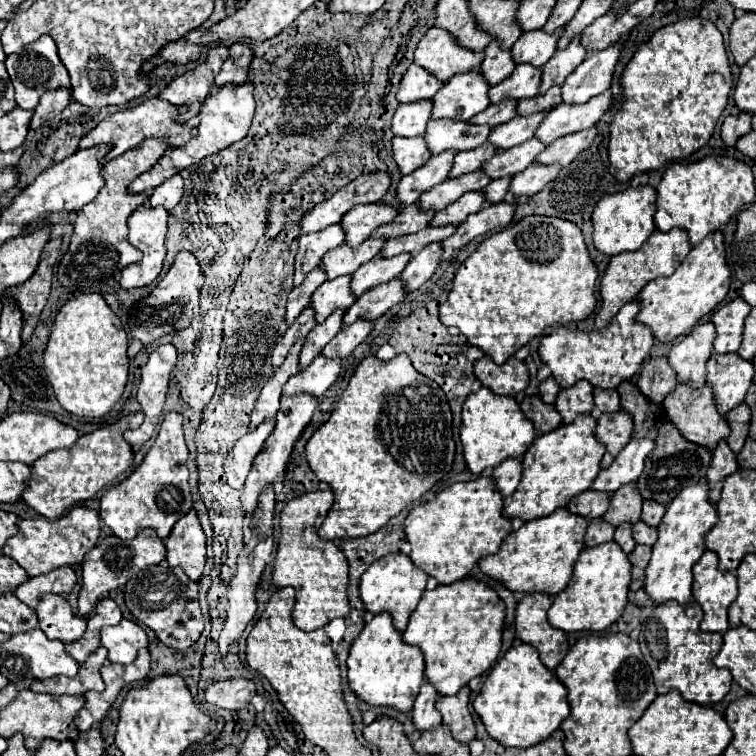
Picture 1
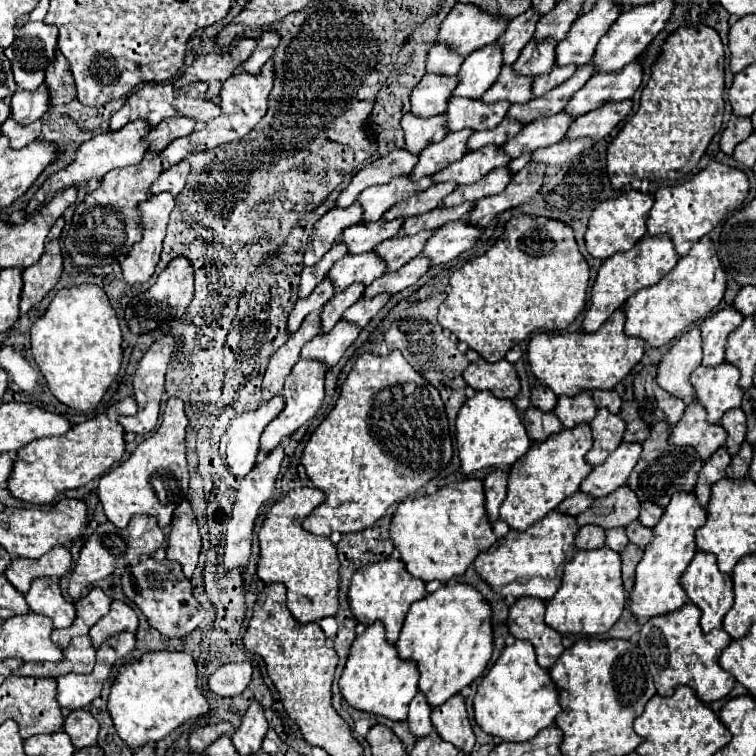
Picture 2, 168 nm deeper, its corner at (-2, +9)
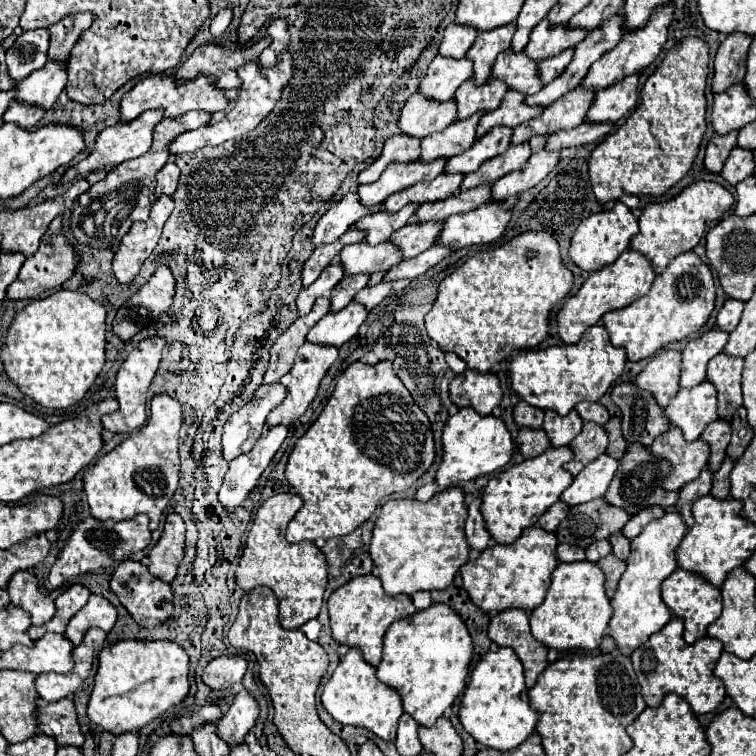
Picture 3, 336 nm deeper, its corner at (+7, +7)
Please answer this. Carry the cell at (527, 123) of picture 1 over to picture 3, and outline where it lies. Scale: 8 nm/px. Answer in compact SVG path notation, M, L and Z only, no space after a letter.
M616 14L608 24L602 24L596 28L596 32L590 32L576 48L574 48L574 58L568 64L568 68L550 84L546 84L536 96L528 96L526 104L542 104L550 106L556 102L560 96L576 88L576 84L582 82L586 76L588 68L592 62L596 62L604 52L612 50L624 34L624 28L620 28L620 14Z

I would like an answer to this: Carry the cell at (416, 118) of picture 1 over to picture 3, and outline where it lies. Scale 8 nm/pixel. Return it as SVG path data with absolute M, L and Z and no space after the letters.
M438 54L430 62L418 92L422 92L428 98L444 102L444 100L450 100L456 88L470 76L472 76L472 60L466 60L466 58L454 60Z

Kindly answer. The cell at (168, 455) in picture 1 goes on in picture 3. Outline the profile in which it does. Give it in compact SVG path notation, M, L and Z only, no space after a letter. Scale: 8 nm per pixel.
M158 394L150 402L150 420L126 440L122 440L112 452L96 460L94 466L84 472L84 492L94 518L98 520L126 520L136 514L150 518L150 530L158 528L160 516L168 506L180 472L178 458L178 432L182 426L180 402L168 394Z

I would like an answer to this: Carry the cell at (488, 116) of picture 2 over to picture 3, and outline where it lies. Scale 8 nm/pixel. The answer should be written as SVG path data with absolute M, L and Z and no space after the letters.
M472 78L466 80L454 96L458 102L458 118L464 120L476 112L492 112L500 106L506 92L508 86L504 86L502 80L492 80L486 84L472 84Z

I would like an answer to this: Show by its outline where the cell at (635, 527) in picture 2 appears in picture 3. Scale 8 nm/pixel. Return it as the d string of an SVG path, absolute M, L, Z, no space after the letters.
M620 532L610 536L610 546L612 546L612 554L618 560L626 560L628 558L628 554L630 554L630 540L624 538Z

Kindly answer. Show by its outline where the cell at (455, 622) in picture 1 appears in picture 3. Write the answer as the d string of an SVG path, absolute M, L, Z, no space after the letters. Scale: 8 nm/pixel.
M432 604L428 610L398 620L388 628L376 678L400 694L404 712L420 726L434 726L464 690L470 658L472 638L462 618L446 604Z

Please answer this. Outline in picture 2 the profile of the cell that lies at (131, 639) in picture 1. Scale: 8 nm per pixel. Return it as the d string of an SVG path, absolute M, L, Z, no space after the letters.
M115 600L111 604L109 614L105 614L103 618L97 620L97 624L91 628L89 636L93 640L93 646L99 648L103 646L109 638L121 634L121 632L131 632L135 634L139 628L139 618L135 614L135 610L131 606L127 606L121 600Z

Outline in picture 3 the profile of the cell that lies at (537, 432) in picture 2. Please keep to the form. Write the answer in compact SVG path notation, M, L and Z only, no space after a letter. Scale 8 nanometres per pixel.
M522 428L518 432L516 446L518 446L518 452L524 458L534 458L534 456L540 456L542 452L546 452L550 448L550 442L548 442L548 436L542 430Z

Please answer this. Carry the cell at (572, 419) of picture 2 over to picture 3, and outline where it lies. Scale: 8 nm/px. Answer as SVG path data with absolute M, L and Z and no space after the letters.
M572 410L566 416L558 416L556 412L546 412L544 416L544 432L548 434L548 440L554 448L568 446L582 430L582 420L580 416Z

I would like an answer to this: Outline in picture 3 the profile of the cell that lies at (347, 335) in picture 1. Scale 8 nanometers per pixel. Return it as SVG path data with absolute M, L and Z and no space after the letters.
M402 280L402 282L380 282L376 286L366 286L362 288L360 294L356 294L356 302L360 302L362 306L366 306L368 310L372 310L376 304L380 304L384 298L392 296L398 288L406 288L410 284L410 280Z

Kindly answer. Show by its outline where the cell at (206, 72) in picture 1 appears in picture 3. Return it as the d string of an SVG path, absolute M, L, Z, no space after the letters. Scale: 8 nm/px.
M204 44L192 52L192 56L176 70L174 76L192 80L200 74L206 74L218 80L218 88L230 90L240 86L240 78L236 70L254 58L256 54L252 54L252 48L230 50L216 44Z

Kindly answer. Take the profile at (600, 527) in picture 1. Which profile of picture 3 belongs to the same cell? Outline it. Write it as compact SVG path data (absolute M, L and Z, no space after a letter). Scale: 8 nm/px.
M558 544L556 558L558 558L558 562L580 562L580 560L584 560L584 550L576 548L572 544Z

